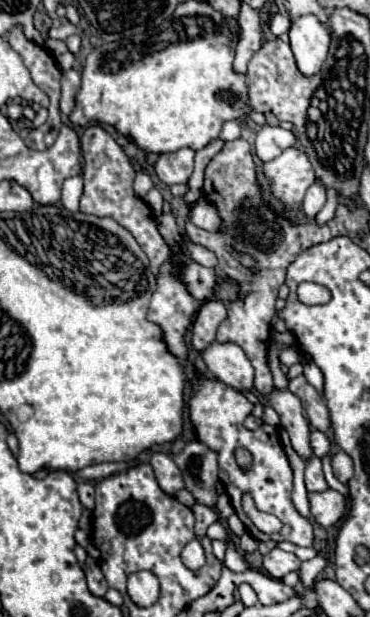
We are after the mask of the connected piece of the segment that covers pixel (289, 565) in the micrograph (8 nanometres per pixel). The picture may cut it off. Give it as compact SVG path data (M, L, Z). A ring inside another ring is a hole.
M274 548L270 554L264 556L264 568L268 570L268 574L276 580L284 578L288 572L292 570L300 570L300 560L298 556L284 552L280 548Z

